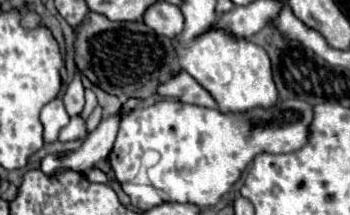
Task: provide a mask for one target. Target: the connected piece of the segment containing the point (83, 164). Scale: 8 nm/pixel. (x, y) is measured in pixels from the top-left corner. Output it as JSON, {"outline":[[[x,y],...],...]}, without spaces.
{"outline":[[[119,113],[109,115],[107,119],[101,121],[101,125],[93,133],[87,135],[87,139],[75,151],[47,155],[41,161],[41,171],[45,175],[53,175],[59,169],[69,169],[69,171],[77,171],[77,173],[85,175],[89,169],[93,169],[93,165],[97,161],[101,161],[109,155],[119,123],[121,123]]]}

